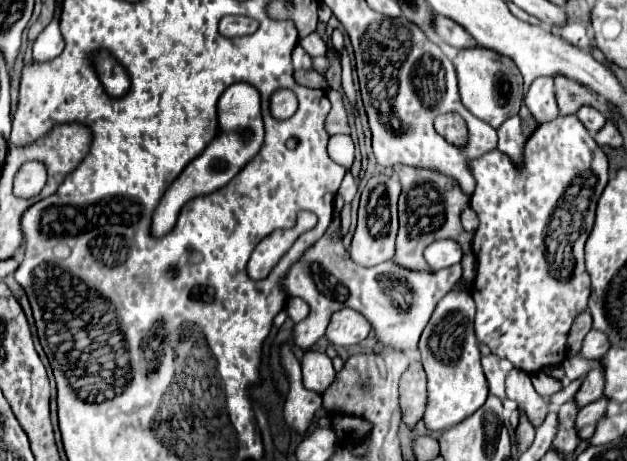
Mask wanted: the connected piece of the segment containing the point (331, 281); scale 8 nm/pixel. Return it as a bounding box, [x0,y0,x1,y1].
[281,216,461,354]

